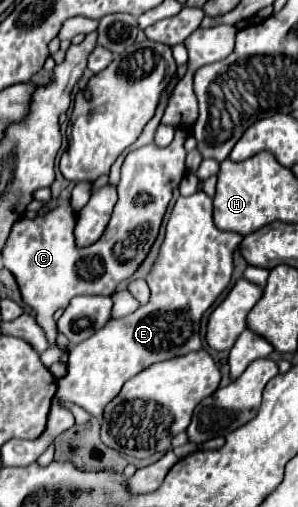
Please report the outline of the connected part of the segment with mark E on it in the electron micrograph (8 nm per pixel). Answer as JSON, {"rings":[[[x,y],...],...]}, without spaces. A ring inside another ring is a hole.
{"rings":[[[195,192],[187,198],[181,196],[169,216],[159,256],[147,276],[151,288],[149,302],[125,318],[111,320],[105,328],[69,350],[69,372],[59,380],[57,396],[101,418],[113,396],[141,370],[169,358],[203,350],[201,318],[227,288],[233,274],[233,252],[239,244],[241,234],[223,232],[215,226],[213,204],[205,192]]]}

